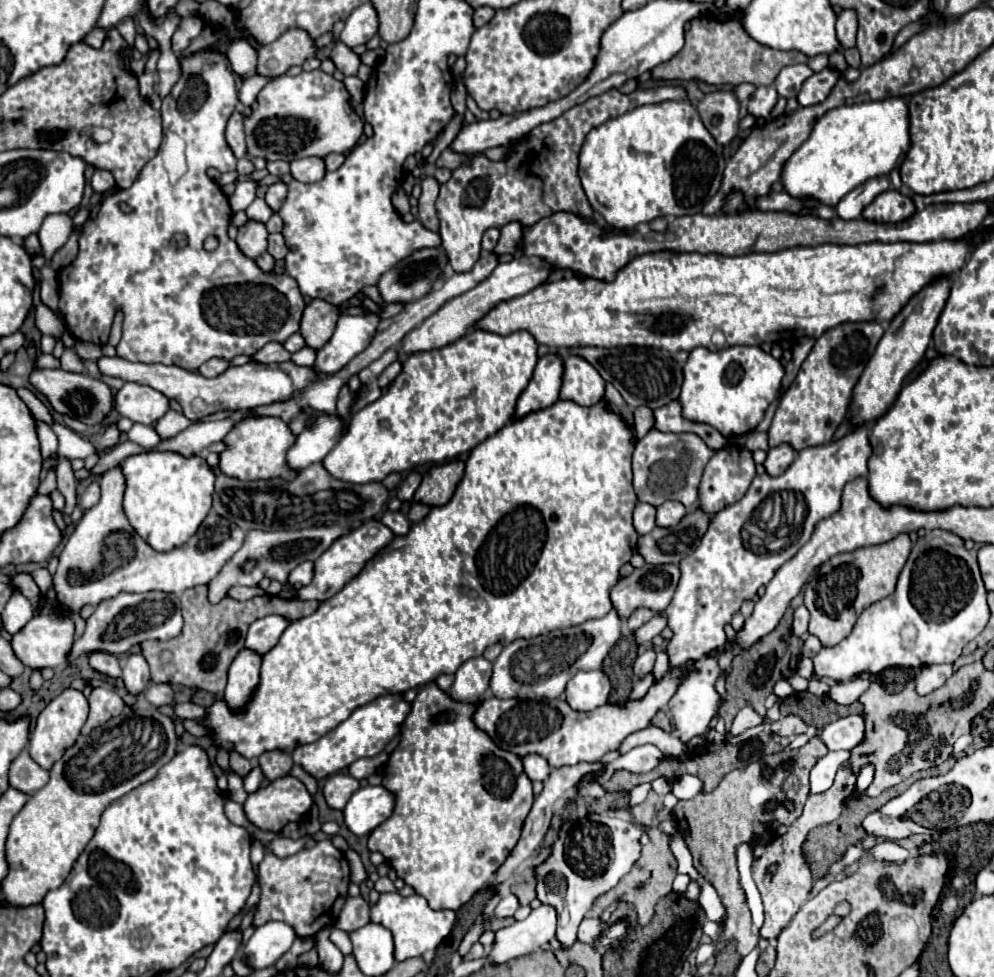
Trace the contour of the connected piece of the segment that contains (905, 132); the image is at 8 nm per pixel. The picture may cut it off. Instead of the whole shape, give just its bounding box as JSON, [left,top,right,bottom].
[781,98,909,206]

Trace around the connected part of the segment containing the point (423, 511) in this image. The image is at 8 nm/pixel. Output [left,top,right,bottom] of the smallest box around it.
[407,502,429,524]

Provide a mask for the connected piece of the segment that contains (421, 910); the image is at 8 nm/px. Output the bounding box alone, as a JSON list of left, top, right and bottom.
[371,892,455,960]

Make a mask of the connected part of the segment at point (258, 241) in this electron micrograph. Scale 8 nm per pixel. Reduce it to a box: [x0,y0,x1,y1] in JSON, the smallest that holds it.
[237,220,267,258]

